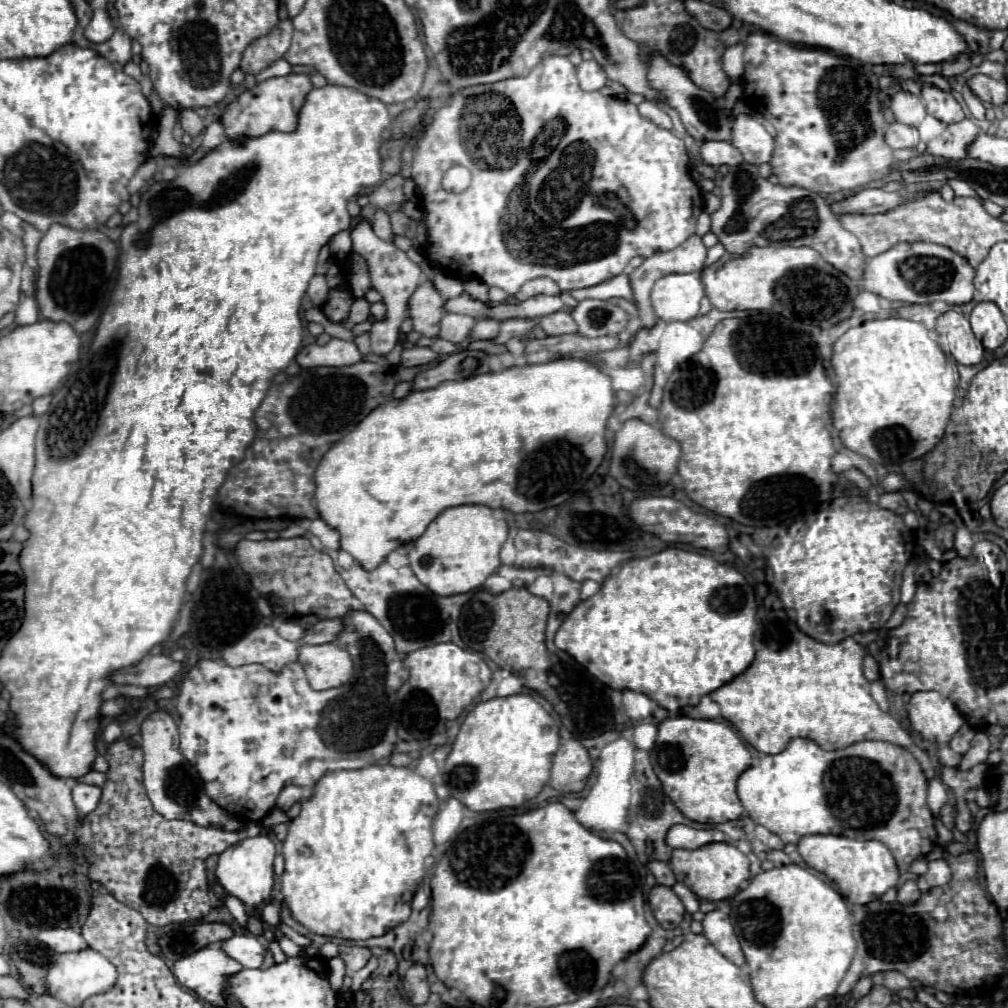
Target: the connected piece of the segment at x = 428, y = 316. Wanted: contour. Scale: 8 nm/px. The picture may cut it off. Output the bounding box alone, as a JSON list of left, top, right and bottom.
[409,280,445,336]

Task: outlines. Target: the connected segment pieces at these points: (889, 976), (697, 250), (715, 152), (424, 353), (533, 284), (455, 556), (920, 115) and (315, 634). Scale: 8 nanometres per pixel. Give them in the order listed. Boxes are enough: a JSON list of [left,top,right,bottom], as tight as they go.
[[873,970,911,992],[629,236,707,328],[701,142,741,166],[401,346,437,366],[513,278,561,302],[409,504,507,596],[891,90,925,126],[301,618,343,644]]

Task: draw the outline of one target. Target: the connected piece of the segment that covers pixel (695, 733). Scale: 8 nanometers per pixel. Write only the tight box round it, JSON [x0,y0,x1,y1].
[651,714,751,824]

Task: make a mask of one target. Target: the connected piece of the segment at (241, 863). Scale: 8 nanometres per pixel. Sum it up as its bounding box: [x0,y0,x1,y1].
[217,836,275,906]

